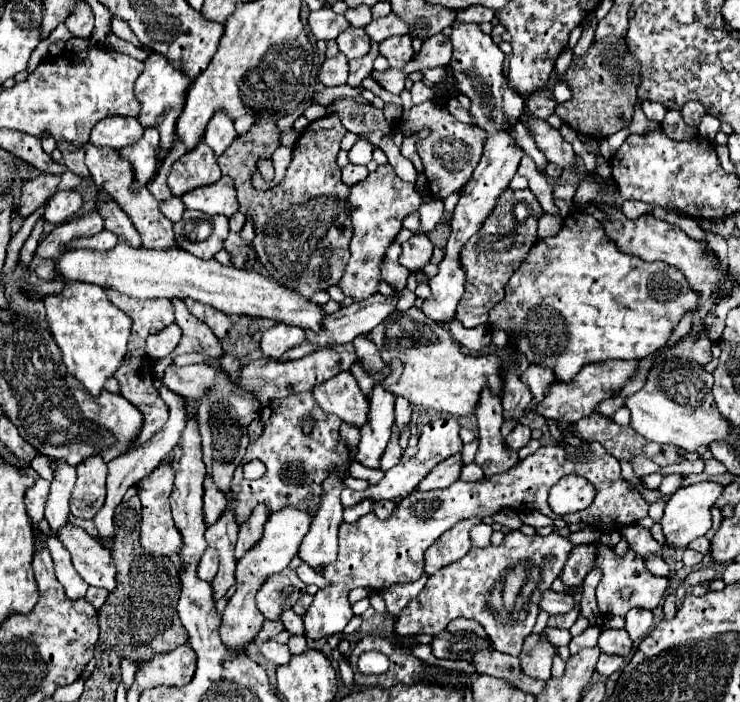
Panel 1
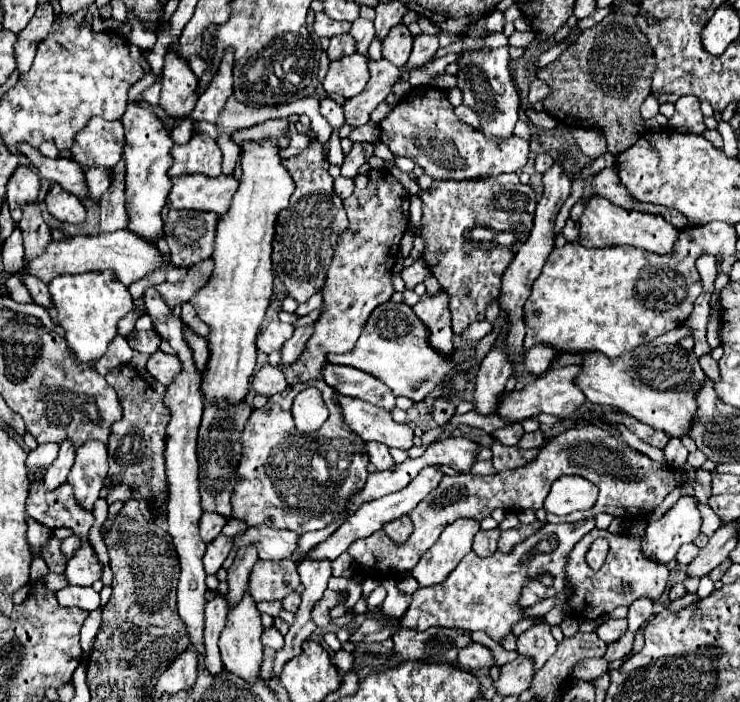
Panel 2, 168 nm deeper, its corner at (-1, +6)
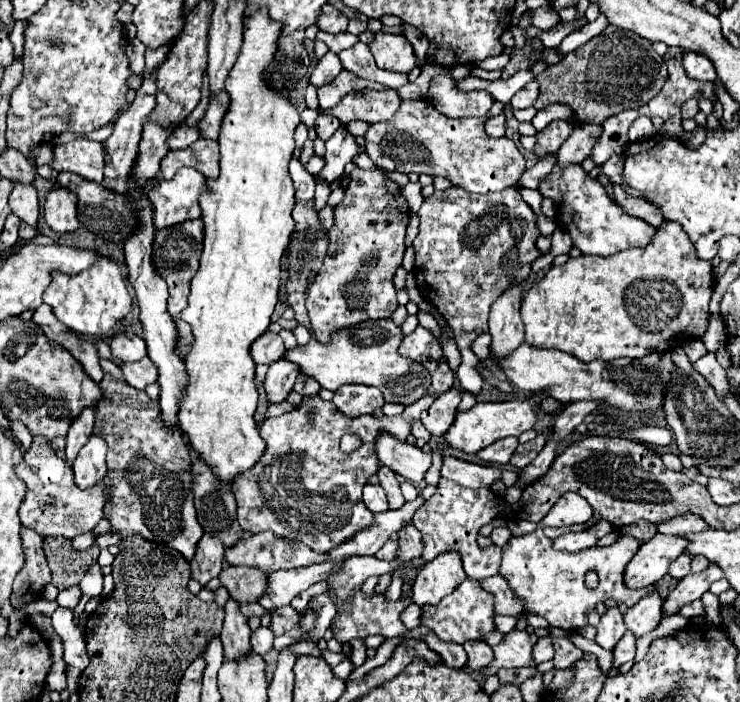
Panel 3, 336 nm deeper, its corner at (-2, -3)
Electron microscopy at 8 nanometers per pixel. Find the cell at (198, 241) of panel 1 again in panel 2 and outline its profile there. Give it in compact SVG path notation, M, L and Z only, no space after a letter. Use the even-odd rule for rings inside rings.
M171 210L167 222L167 244L171 262L193 266L213 254L219 214L201 210Z

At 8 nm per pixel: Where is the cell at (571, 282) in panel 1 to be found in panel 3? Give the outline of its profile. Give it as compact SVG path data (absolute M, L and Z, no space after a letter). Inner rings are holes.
M664 221L650 245L642 249L620 251L612 257L580 255L568 259L562 267L552 267L536 281L522 299L522 321L526 327L526 343L532 347L558 349L578 357L580 361L614 361L620 357L638 359L652 351L670 351L688 339L698 339L706 333L710 321L710 295L714 291L712 261L696 255L692 241L678 221Z

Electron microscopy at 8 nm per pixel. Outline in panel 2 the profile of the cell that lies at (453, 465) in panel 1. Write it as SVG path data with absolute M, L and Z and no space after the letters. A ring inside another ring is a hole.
M429 466L429 468L423 468L423 470L419 472L419 476L415 476L415 480L413 480L409 486L405 486L401 492L393 492L393 494L389 494L389 496L383 496L381 500L365 502L365 504L355 512L355 516L351 516L349 520L345 520L345 522L339 526L337 532L333 532L325 542L317 544L317 548L315 548L313 552L309 552L311 558L317 558L317 560L323 560L323 558L335 560L341 552L345 552L345 550L349 548L349 544L351 544L353 540L371 536L373 532L381 530L381 526L383 526L385 522L389 522L389 520L393 520L393 518L399 518L399 516L403 516L403 514L409 514L433 488L437 488L437 484L441 482L443 476L445 476L445 474L439 470L439 466Z

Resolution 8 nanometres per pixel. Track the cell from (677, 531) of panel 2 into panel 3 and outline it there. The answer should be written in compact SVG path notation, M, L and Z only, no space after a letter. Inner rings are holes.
M656 533L650 541L642 543L636 557L626 565L624 581L628 589L656 585L668 573L668 565L684 553L684 547L686 539L662 533Z

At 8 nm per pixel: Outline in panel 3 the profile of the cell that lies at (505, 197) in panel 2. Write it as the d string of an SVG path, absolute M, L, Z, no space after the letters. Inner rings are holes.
M450 187L446 191L434 191L432 197L426 197L418 215L422 221L422 231L414 239L414 251L416 251L414 277L424 299L438 309L438 313L450 323L456 335L456 345L462 353L462 365L456 371L456 377L460 379L462 389L472 395L478 395L482 391L484 379L474 369L478 357L470 351L470 345L480 333L488 331L490 305L512 283L516 269L536 261L542 255L536 249L536 239L540 237L536 225L536 213L528 207L528 203L522 201L518 187L502 189L498 193L488 193L488 195L474 195L466 193L466 189Z

